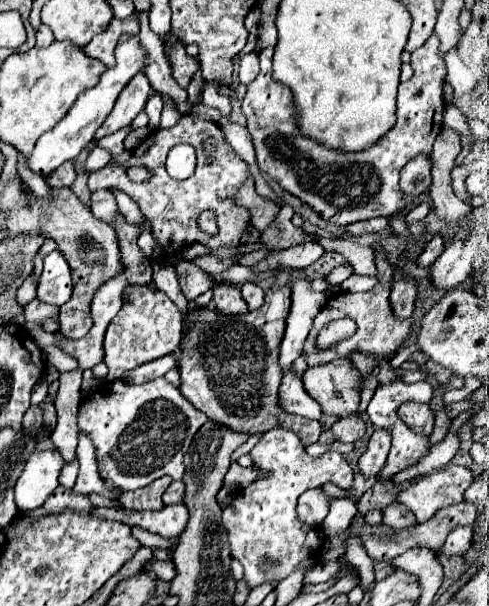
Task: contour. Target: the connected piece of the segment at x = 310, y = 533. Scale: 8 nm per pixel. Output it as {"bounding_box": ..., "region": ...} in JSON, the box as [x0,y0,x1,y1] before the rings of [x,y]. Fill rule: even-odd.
{"bounding_box":[222,428,354,588],"region":[[[272,428],[268,430],[258,444],[250,450],[250,456],[254,460],[254,468],[258,470],[258,478],[256,482],[252,482],[250,486],[246,486],[242,490],[242,496],[232,496],[232,502],[222,510],[222,528],[228,534],[230,540],[230,556],[232,560],[238,560],[244,566],[244,576],[242,580],[250,586],[256,588],[260,584],[272,584],[272,582],[280,582],[284,580],[288,574],[292,574],[304,560],[314,560],[316,556],[322,554],[322,530],[310,524],[304,524],[298,518],[296,512],[296,502],[298,496],[310,488],[318,488],[324,484],[334,484],[342,490],[350,490],[352,482],[354,482],[354,472],[348,466],[348,462],[344,460],[344,456],[340,452],[330,452],[330,454],[322,454],[318,458],[312,458],[306,454],[306,446],[304,442],[298,438],[298,434],[294,434],[288,428]],[[258,558],[276,558],[278,566],[274,566],[274,574],[260,574],[258,572]]]}

